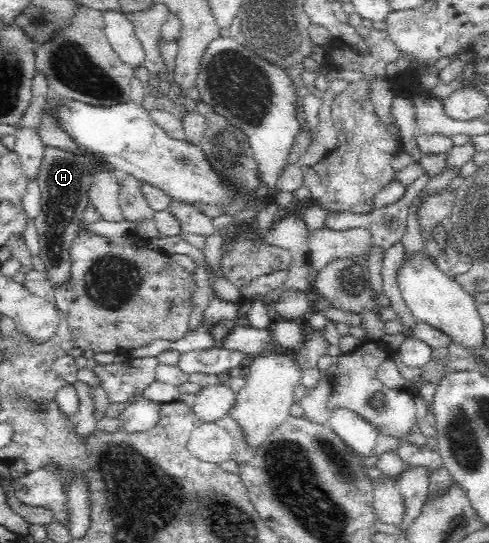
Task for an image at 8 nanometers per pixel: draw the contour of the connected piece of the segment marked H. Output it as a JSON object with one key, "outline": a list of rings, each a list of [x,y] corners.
{"outline":[[[45,146],[42,167],[36,181],[41,193],[41,212],[35,219],[35,227],[40,243],[38,255],[44,262],[44,274],[53,289],[70,285],[74,264],[70,248],[82,232],[83,212],[88,206],[88,188],[92,185],[95,175],[101,173],[115,174],[116,185],[119,191],[123,190],[124,175],[110,168],[101,157],[84,151],[73,152]]]}

